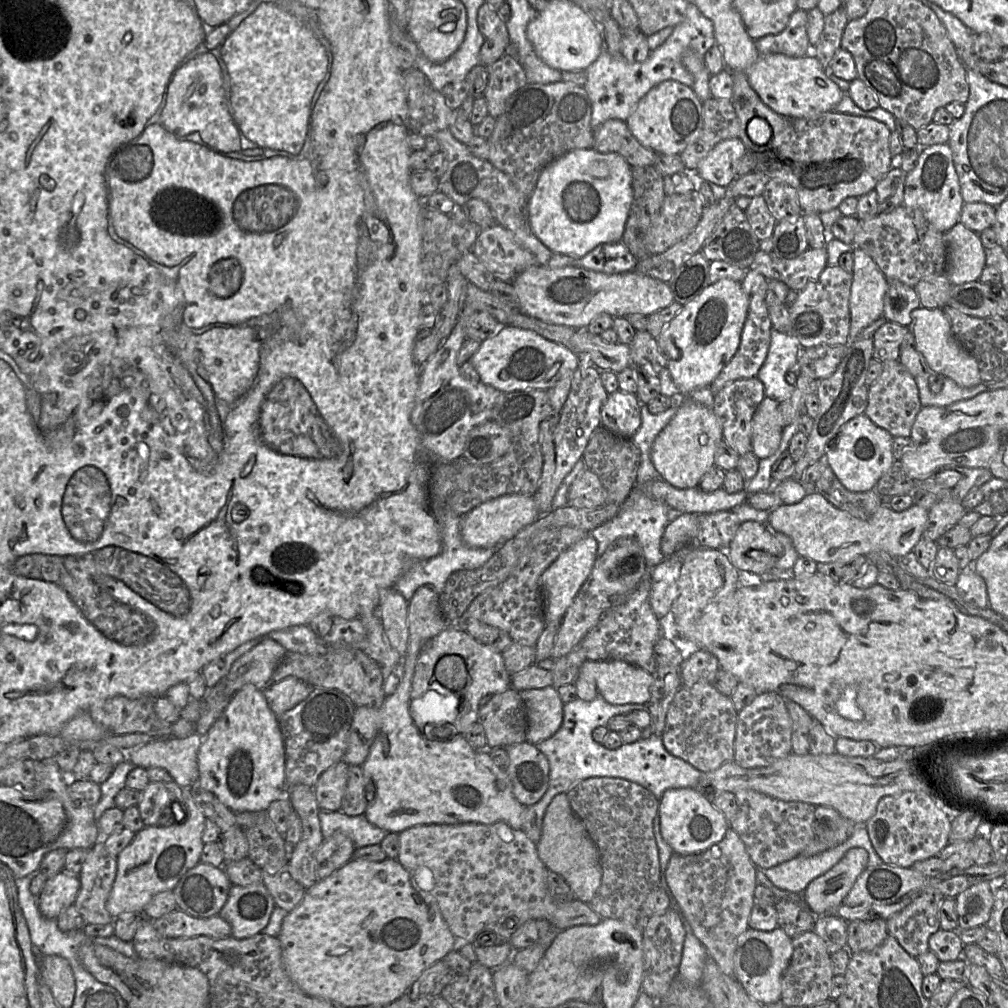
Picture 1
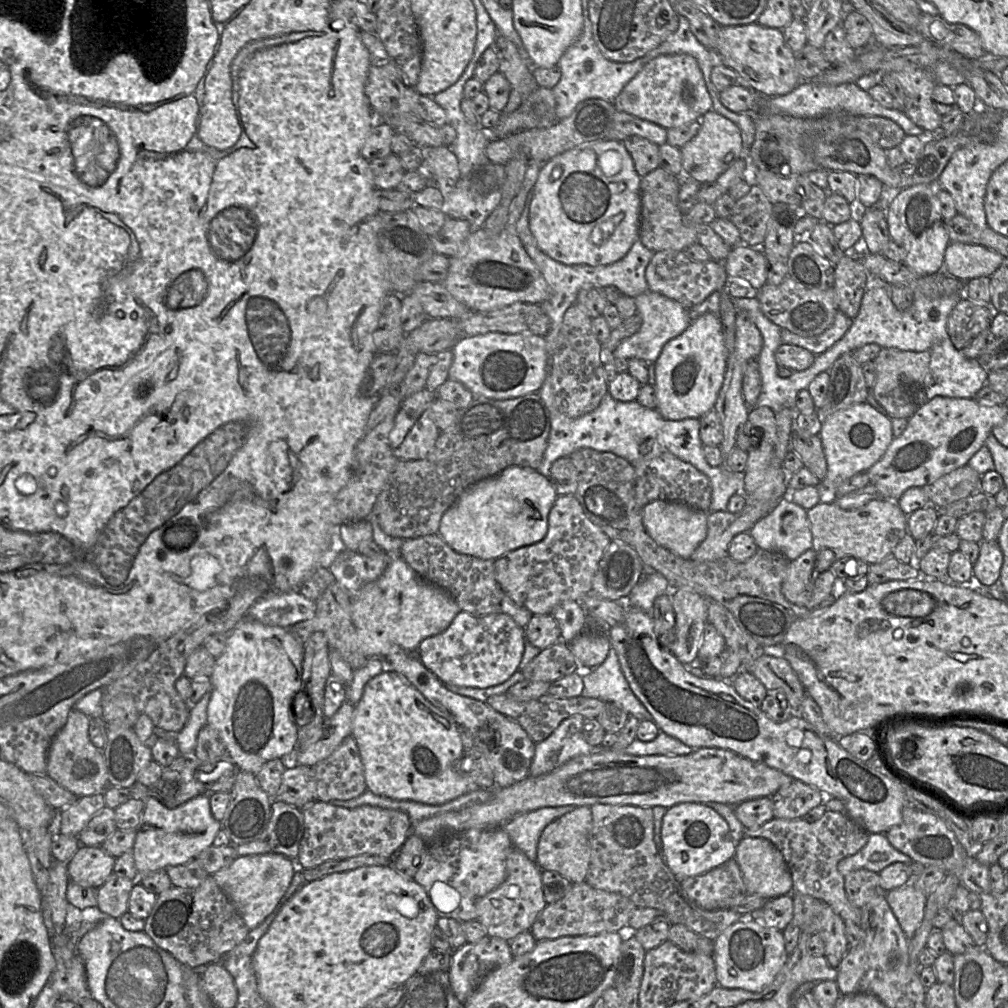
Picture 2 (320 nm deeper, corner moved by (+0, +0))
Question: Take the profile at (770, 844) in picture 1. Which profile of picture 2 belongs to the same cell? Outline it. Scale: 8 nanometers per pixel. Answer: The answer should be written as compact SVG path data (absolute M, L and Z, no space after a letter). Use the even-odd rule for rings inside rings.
M798 779L771 796L774 818L802 818L809 810L822 803L821 791Z

